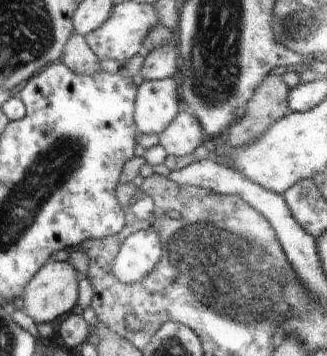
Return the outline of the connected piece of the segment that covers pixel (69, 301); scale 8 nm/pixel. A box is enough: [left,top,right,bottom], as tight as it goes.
[21,262,82,323]

